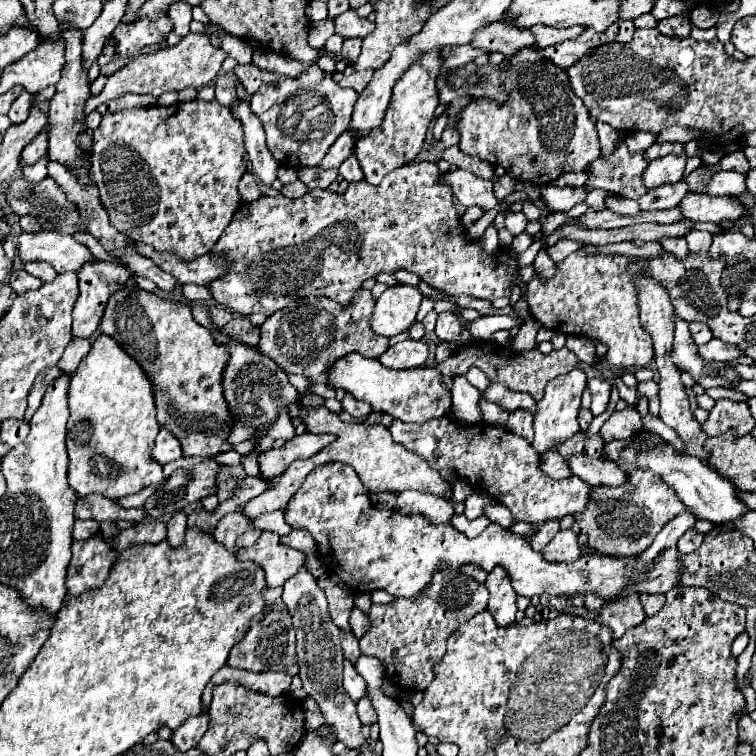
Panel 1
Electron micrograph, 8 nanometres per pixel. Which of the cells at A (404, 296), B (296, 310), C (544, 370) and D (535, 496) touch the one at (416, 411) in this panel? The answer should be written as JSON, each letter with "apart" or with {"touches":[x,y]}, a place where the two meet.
{"A":"apart","B":{"touches":[344,356]},"C":{"touches":[440,379]},"D":{"touches":[418,422]}}

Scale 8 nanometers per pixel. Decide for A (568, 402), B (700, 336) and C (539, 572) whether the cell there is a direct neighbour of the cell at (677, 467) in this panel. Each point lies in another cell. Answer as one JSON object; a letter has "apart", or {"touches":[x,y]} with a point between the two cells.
{"A":"apart","B":"apart","C":{"touches":[693,513]}}

